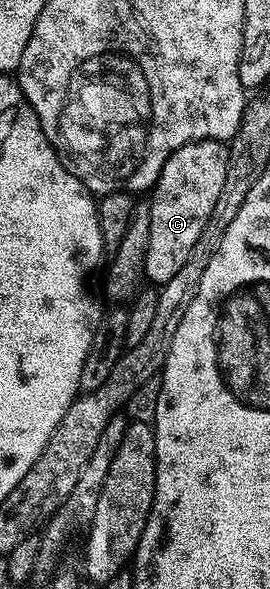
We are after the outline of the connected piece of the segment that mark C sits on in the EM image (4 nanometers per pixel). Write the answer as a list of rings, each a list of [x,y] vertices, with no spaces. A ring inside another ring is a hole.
[[[204,138],[200,142],[189,142],[187,146],[180,147],[166,161],[158,181],[152,187],[154,199],[149,199],[148,202],[150,235],[146,253],[146,278],[151,283],[161,284],[172,280],[172,276],[176,276],[176,272],[180,272],[180,268],[184,268],[184,264],[192,252],[192,244],[196,244],[196,240],[200,240],[200,232],[204,232],[204,224],[208,224],[208,216],[212,216],[212,208],[216,208],[216,200],[224,188],[224,176],[228,176],[229,167],[230,151],[227,143],[213,142],[211,138]]]

